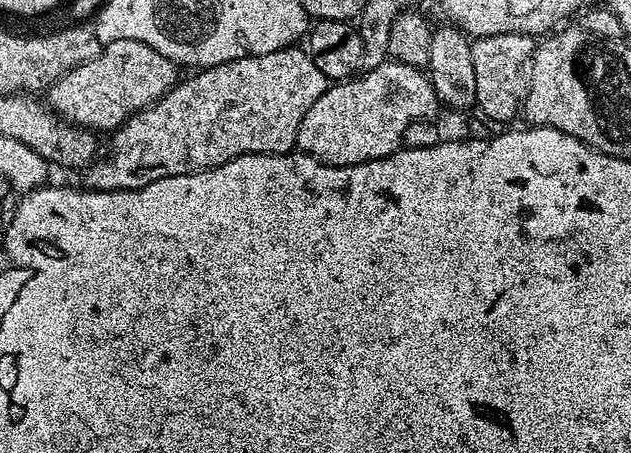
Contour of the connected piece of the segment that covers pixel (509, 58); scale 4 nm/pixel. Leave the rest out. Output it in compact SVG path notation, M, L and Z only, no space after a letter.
M521 32L494 34L472 40L474 78L478 81L476 108L492 120L512 120L521 115L530 83L530 65L536 55L537 41Z

